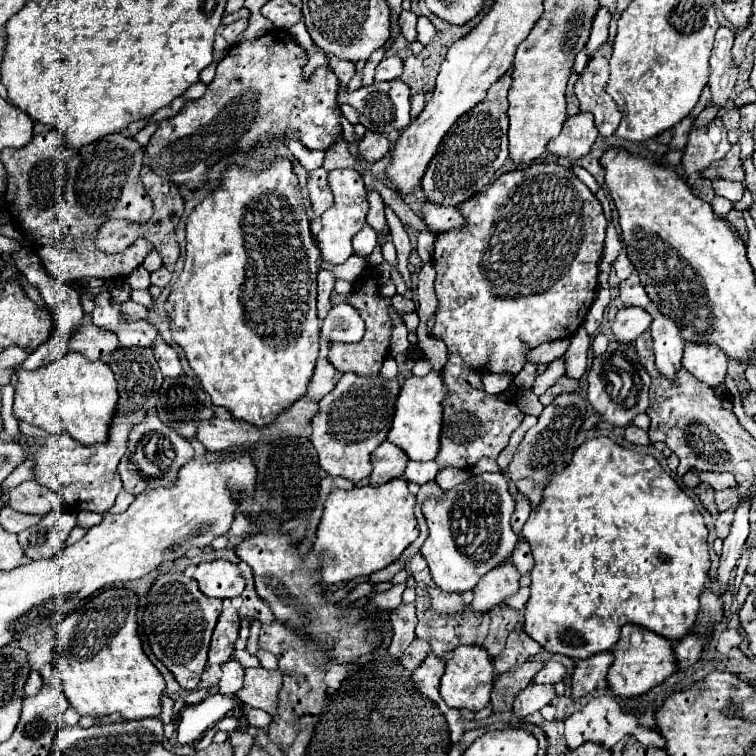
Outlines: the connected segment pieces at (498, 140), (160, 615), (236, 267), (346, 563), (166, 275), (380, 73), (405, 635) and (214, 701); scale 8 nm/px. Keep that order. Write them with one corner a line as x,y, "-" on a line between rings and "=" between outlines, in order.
503,75
491,89
487,97
463,113
459,121
447,131
443,137
435,157
427,165
427,171
421,179
421,187
425,191
425,199
435,205
459,205
465,199
479,193
495,175
495,171
509,157
509,141
507,141
507,91
511,89
511,77
=
165,573
161,575
151,591
149,603
145,609
145,635
149,637
151,649
157,659
175,675
179,685
187,691
193,691
207,665
207,651
211,633
215,629
217,617
221,613
221,599
205,597
195,579
185,577
183,573
=
277,159
271,167
265,167
259,173
249,173
241,167
229,167
225,171
225,177
221,181
221,187
209,195
201,205
195,207
195,211
187,219
187,259
185,267
179,273
173,291
169,293
169,303
173,305
171,311
171,333
173,341
185,351
189,365
193,367
195,375
201,379
203,389
211,395
213,405
221,405
227,411
231,411
233,419
245,421
255,427
265,427
275,423
275,417
279,417
283,411
287,411
295,401
305,397
307,385
313,377
313,369
317,363
319,353
319,319
317,319
317,261
319,261
319,247
313,241
313,235
309,231
309,219
303,207
303,197
299,189
297,175
293,173
293,167
287,159
=
391,479
385,485
379,487
353,487
349,491
345,489
331,489
327,495
327,501
323,503
323,515
317,527
315,535
315,551
323,555
323,579
327,585
337,583
349,583
357,577
371,575
387,565
391,565
399,555
417,539
419,527
415,519
415,495
407,489
405,479
=
161,267
161,269
157,269
157,271
151,273
151,285
165,287
169,281
171,281
171,273
165,267
=
391,55
385,57
375,73
375,81
391,81
391,79
399,79
403,73
403,59
399,55
=
401,603
397,609
391,611
391,625
393,625
393,641
389,645
389,655
399,659
407,645
415,639
415,603
=
215,693
197,705
187,705
181,711
183,719
179,713
177,741
181,745
191,745
191,743
199,741
201,735
207,729
211,729
211,725
215,725
219,719
223,719
227,715
227,711
237,707
237,703
241,703
241,701
227,697
227,695
221,695
221,693

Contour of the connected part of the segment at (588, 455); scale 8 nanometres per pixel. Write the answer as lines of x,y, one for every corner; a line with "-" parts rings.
609,437
587,439
573,453
569,465
559,475
555,475
549,481
549,485
545,487
543,501
539,503
539,507
533,509
531,517
527,519
527,523
523,527
523,535
529,541
529,547
531,547
531,553
535,559
535,565
531,569
531,597
525,605
525,633
529,637
533,637
549,653
561,653
561,655
567,655
577,661
577,659
591,657
599,651
609,651
617,643
617,639
621,635
621,627
625,623
641,625
641,627
651,629
671,641
683,639
689,633
689,629
693,627
697,609
699,609
699,595
705,589
705,577
711,567
709,549
707,549
707,527
705,527
703,515
697,511
693,499
679,489
679,485
669,477
669,473
657,463
655,457
633,451
633,449
625,449
625,447
617,445
615,441
611,441

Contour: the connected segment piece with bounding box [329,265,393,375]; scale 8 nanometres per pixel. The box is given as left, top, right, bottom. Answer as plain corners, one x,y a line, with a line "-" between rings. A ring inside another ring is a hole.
367,265
365,271
355,279
353,289
347,295
339,295
339,293
331,295
331,303
333,305
337,305
337,303
353,305
361,313
365,323
367,323
367,331
365,331
361,341
357,341
357,343
337,343
337,341
333,341
329,345
329,361
341,373
353,371
353,373
359,373
359,375
375,375
375,373
379,373
379,369
381,369
381,365
383,365
383,361
387,357
389,341
391,341
391,325
393,325
391,315
389,315
391,297
381,297
379,287
381,285
379,285
377,267

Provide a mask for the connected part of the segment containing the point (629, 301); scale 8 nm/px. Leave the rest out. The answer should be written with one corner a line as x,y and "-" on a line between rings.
633,273
631,277
627,277
625,281
619,283
619,297
623,301
625,307
647,307
651,303
651,299
647,297
641,281
639,281
639,275

